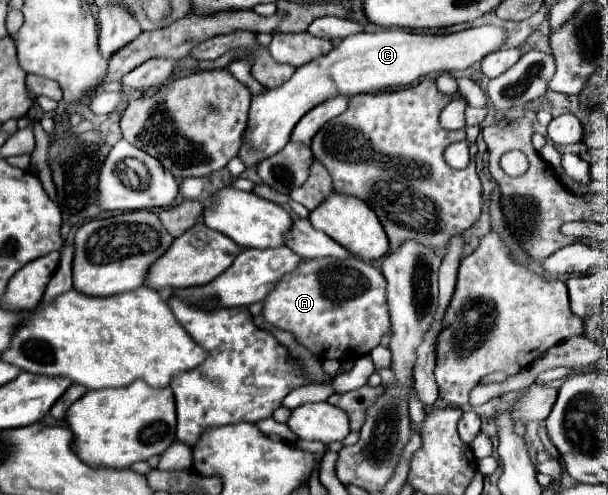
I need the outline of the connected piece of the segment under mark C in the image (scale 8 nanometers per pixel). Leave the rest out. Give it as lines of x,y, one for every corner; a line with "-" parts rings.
494,25
472,27
472,29
464,29
464,31
450,33
450,35
420,35
420,33
410,33
410,31
404,31
404,29
402,31
400,29
386,29
386,31
378,31
378,33
350,35
346,39
342,39
340,45
336,45
328,55
318,57
316,61
298,67
296,73
292,75
292,79
286,81
284,85
280,85
276,89
268,89
266,93
262,93
258,97
252,97
248,127
246,127
246,133
244,133
244,139
242,139
242,147
238,151
238,159
246,167
256,167
260,161
276,155
288,143
294,125
312,107
316,107
318,103
328,101
336,93
342,93
342,95
378,93
378,91
388,91
388,89
410,87
418,77
424,77
424,75
430,75
430,73
440,75
440,73
468,69
470,65
474,65
476,61
486,57
488,53
500,49
504,45
504,39
506,39
506,33
500,27
494,27

